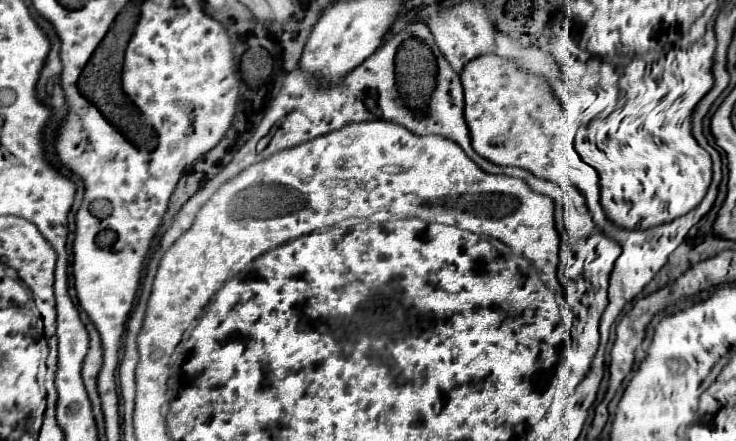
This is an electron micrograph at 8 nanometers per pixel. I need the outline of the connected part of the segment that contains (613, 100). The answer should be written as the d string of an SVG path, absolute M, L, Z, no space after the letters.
M711 29L688 51L670 49L654 63L634 59L624 71L614 71L612 65L602 63L596 91L588 91L588 123L584 123L584 129L578 129L576 149L596 171L610 167L610 205L606 205L606 213L618 227L646 229L666 223L692 211L708 193L712 183L712 157L692 135L692 115L696 105L714 87L716 33Z

